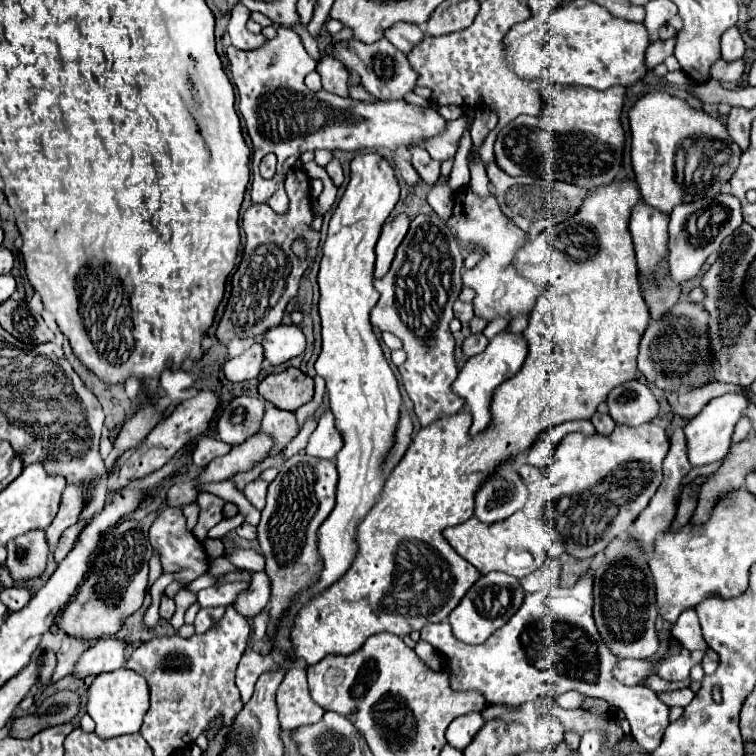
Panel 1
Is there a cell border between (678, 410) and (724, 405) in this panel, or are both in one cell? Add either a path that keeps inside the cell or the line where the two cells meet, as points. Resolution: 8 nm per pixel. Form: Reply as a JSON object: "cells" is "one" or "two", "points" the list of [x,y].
{"cells":"two","points":[[684,422],[695,418],[710,400],[718,396],[723,396],[728,392],[747,393]]}

